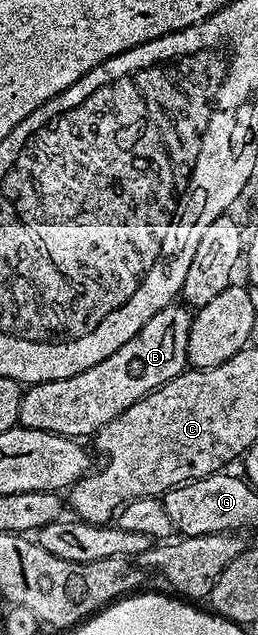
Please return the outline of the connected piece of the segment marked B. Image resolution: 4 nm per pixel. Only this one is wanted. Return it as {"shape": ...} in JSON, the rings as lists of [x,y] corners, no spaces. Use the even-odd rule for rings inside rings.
{"shape":[[[185,306],[160,309],[116,353],[104,357],[92,369],[47,383],[27,386],[22,393],[18,423],[28,429],[40,429],[71,437],[93,436],[108,421],[120,417],[136,401],[160,385],[172,381],[187,370],[188,329],[192,318]]]}

